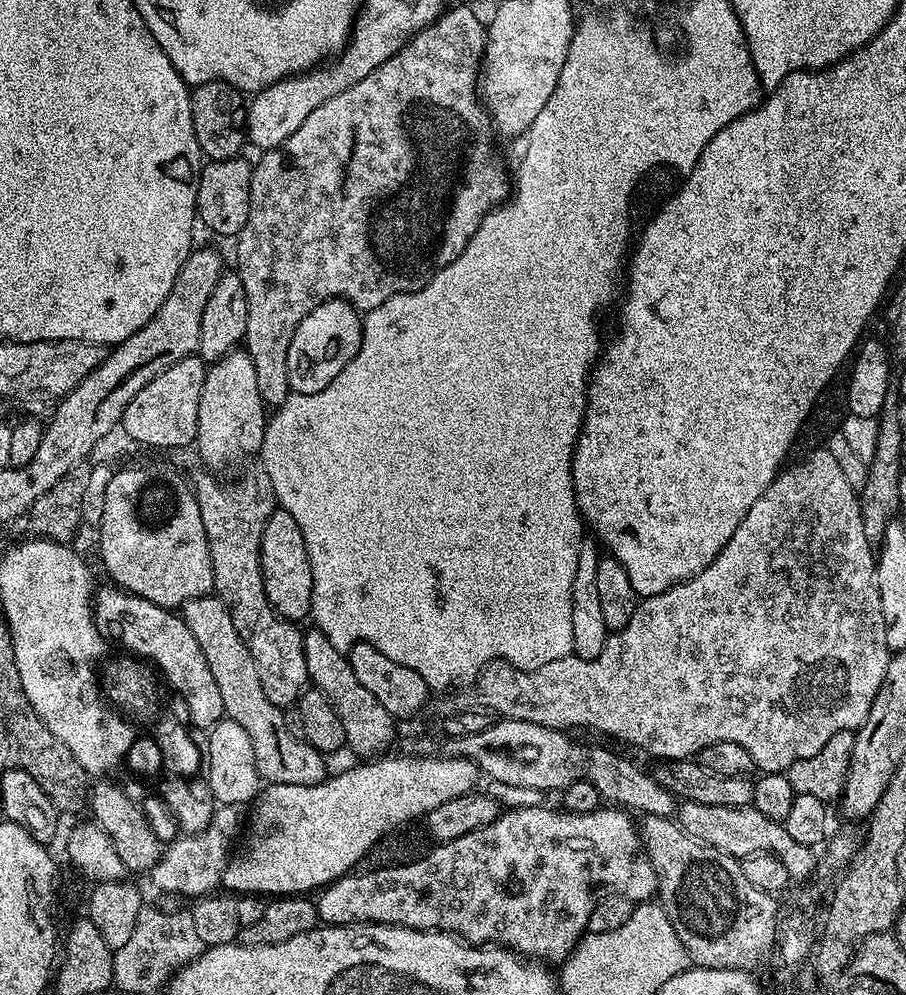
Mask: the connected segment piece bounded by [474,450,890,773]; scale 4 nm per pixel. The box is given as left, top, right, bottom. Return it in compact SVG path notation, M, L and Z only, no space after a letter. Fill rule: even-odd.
M828 451L812 452L802 463L790 468L785 467L777 473L768 488L750 506L746 518L734 530L730 542L722 546L718 558L706 566L694 578L676 584L662 594L645 596L637 603L630 622L620 632L609 635L602 646L602 654L593 660L583 660L575 654L558 658L558 662L546 662L533 672L523 672L504 660L491 660L476 678L474 691L475 703L479 707L506 720L534 722L538 726L572 730L577 724L580 728L597 728L616 740L625 740L652 756L665 760L687 760L699 757L704 747L716 742L736 742L749 751L753 765L761 773L787 773L794 762L818 754L830 738L839 732L856 732L866 722L871 703L886 678L890 650L886 646L886 622L882 618L882 598L878 598L876 585L876 557L874 546L862 530L862 510L857 489L846 482L841 467Z

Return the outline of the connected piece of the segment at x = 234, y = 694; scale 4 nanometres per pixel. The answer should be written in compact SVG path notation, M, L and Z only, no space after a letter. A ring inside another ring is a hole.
M209 594L202 598L194 598L190 602L186 602L182 609L182 615L186 626L190 626L190 634L194 634L194 638L198 638L198 646L202 646L202 654L206 654L206 663L210 665L210 674L214 674L214 682L218 682L218 690L222 694L222 706L224 707L225 717L234 722L238 722L238 726L242 726L242 730L246 730L246 734L250 734L250 742L254 746L254 760L261 777L268 784L285 784L286 786L314 786L318 782L322 782L330 772L330 769L324 765L324 760L326 760L325 753L314 750L304 740L290 738L290 735L284 729L283 711L278 706L274 706L274 702L270 702L270 698L266 698L266 693L262 690L262 678L258 678L258 666L254 666L254 658L250 658L250 650L246 646L246 642L242 638L238 638L238 630L234 630L234 618L230 618L230 610L220 601L219 596Z

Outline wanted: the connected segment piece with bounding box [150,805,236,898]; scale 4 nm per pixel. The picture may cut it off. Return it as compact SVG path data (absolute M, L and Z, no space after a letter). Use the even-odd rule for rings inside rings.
M221 805L213 811L211 821L202 831L178 837L180 839L161 853L159 862L150 870L155 886L172 894L192 896L191 898L215 891L223 881L227 866L224 850L232 838L235 824L230 805Z

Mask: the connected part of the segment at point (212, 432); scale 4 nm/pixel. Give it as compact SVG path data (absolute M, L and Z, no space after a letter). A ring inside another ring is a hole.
M247 350L228 352L221 360L209 363L202 382L202 398L198 398L198 430L194 441L194 449L208 467L205 469L228 468L251 452L259 453L265 423L266 405L262 394L258 394L258 377Z

